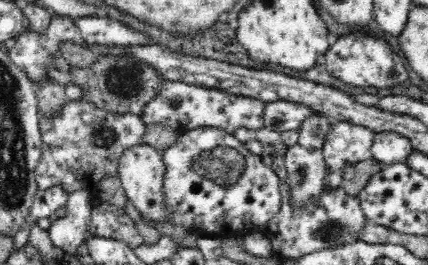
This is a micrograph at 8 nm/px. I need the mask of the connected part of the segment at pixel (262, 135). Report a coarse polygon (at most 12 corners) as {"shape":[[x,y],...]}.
{"shape":[[242,129],[236,137],[241,143],[259,141],[262,162],[287,180],[287,146],[281,134]]}

